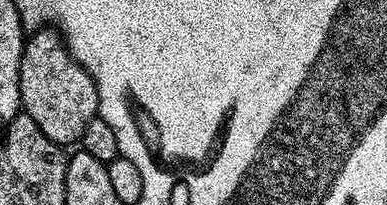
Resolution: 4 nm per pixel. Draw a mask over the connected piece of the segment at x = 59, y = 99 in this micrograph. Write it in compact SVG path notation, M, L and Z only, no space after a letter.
M41 27L27 38L20 60L20 107L38 125L38 131L61 147L75 146L92 121L97 120L98 91L94 79L68 53L64 38L52 27Z

